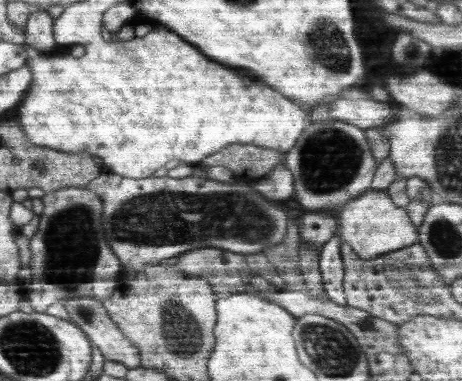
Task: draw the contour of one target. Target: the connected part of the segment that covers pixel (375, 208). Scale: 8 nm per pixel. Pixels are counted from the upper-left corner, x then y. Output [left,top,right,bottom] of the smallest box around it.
[336,191,419,261]

